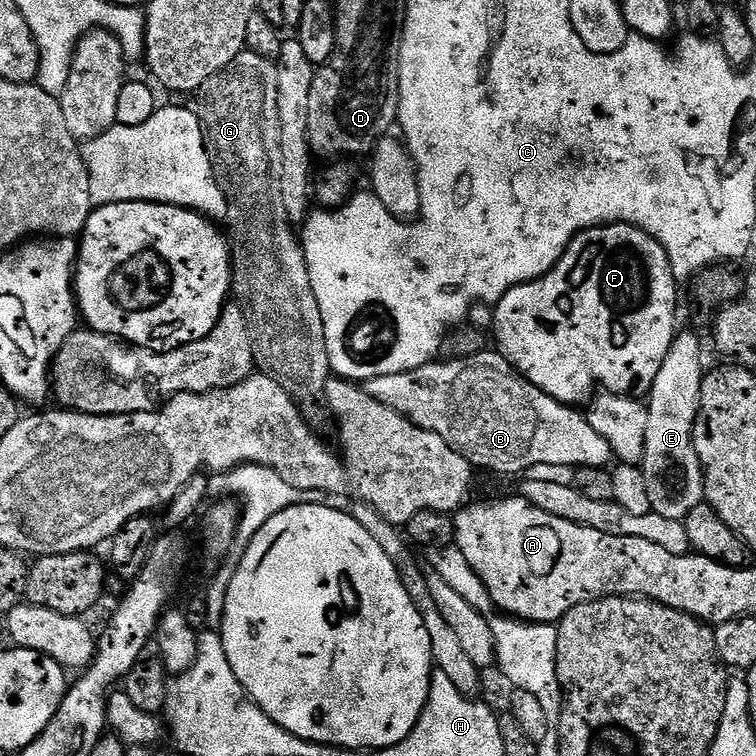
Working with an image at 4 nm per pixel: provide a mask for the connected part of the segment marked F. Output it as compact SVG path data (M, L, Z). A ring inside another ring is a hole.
M603 224L601 228L588 228L572 239L570 246L560 256L560 261L545 276L514 286L503 298L496 301L494 311L496 311L497 345L495 347L534 386L540 387L550 398L565 405L583 406L584 403L587 405L597 391L596 384L601 384L604 387L601 389L612 394L628 394L633 391L632 383L636 380L637 390L635 391L647 394L652 390L654 378L658 378L658 370L662 370L662 362L666 362L666 354L670 354L670 346L678 331L676 287L678 287L678 281L672 273L666 250L653 236L646 234L640 228L635 228L632 224Z

